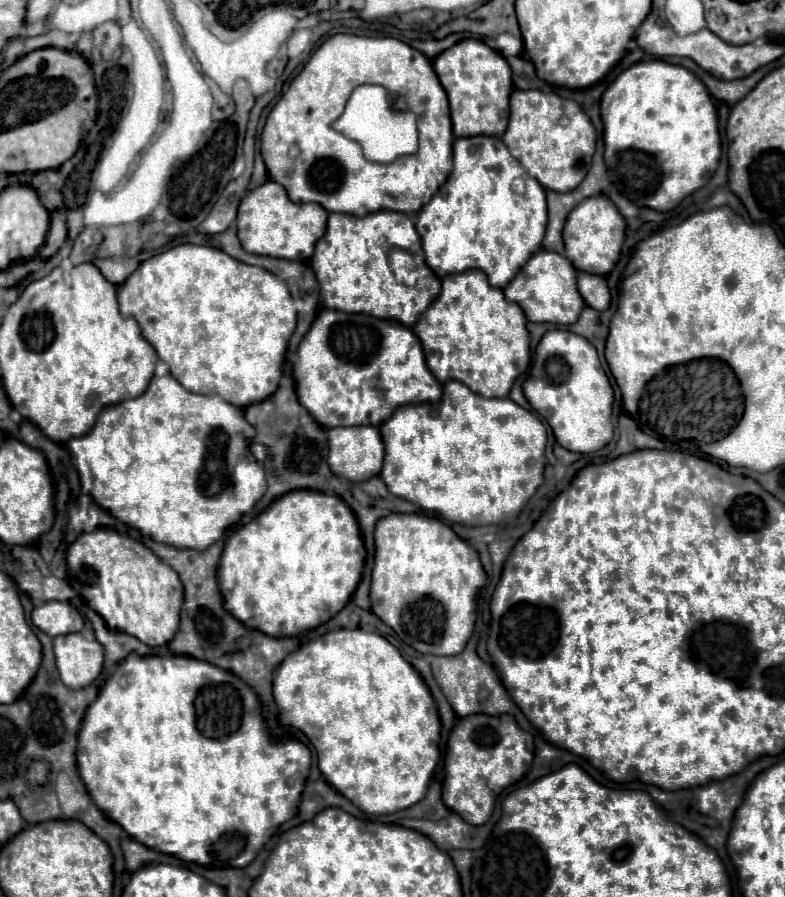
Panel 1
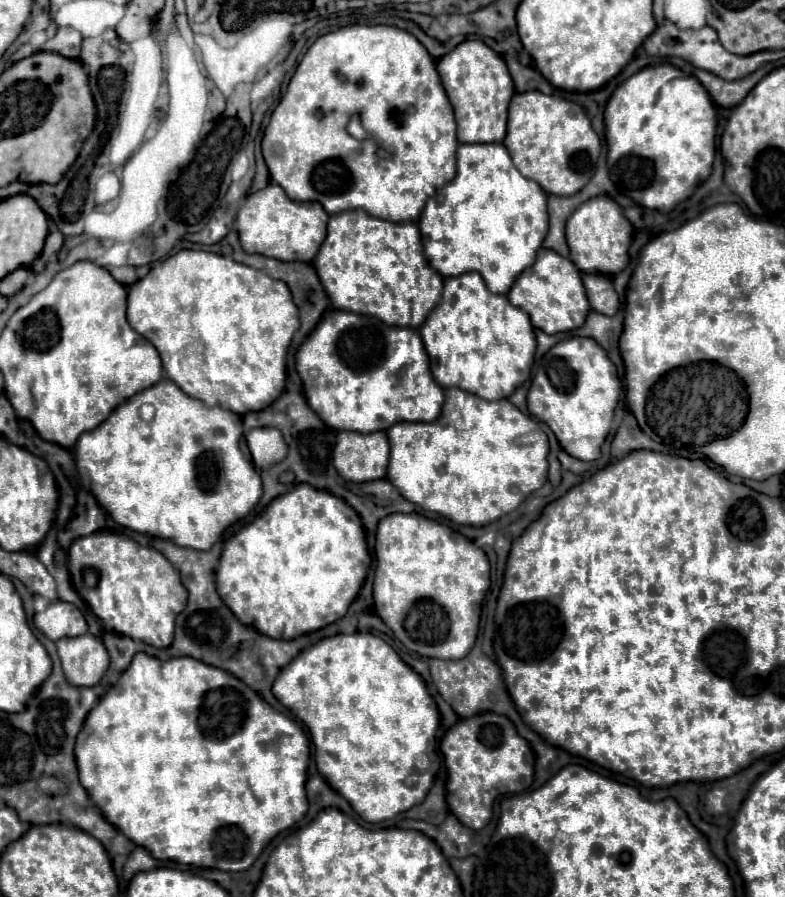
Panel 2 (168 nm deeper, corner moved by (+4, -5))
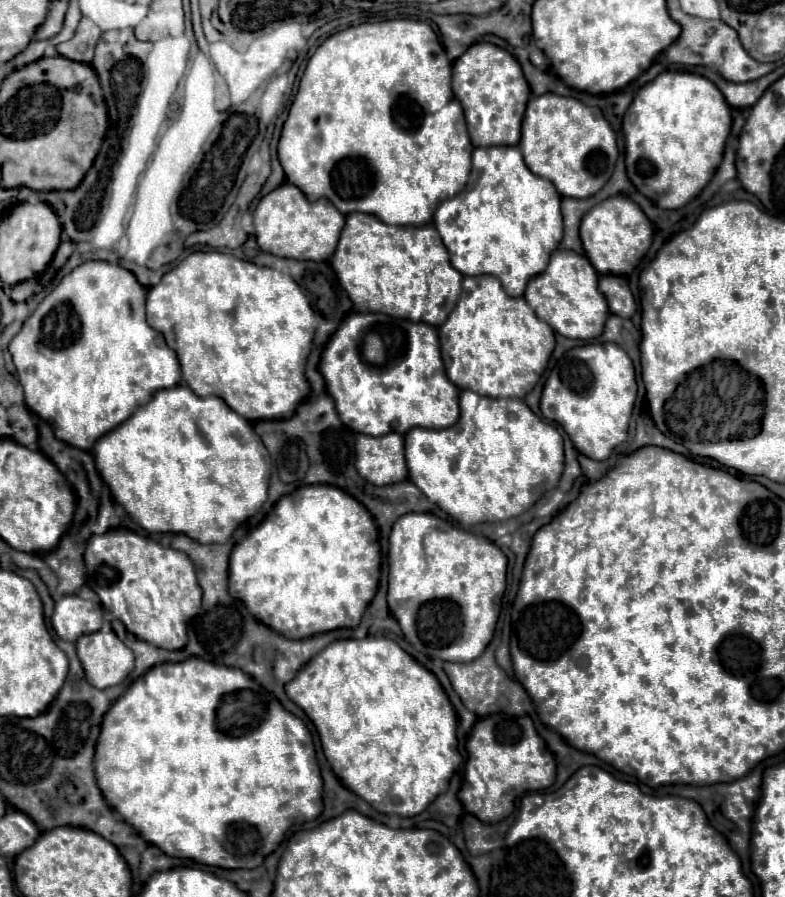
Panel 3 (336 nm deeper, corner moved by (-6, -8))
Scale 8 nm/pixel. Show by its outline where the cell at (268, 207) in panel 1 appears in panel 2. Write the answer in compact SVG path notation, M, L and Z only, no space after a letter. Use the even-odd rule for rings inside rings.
M270 183L268 187L246 197L246 203L242 205L238 213L236 225L238 225L240 243L246 253L260 253L280 261L310 263L316 257L326 237L328 219L330 215L324 211L320 203L316 201L296 203L288 199L288 195L284 193L284 189L280 189L280 185Z

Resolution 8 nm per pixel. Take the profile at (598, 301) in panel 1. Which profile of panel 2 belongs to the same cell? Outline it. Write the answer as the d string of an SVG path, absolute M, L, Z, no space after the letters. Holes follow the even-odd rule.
M586 273L582 279L592 309L602 315L616 315L620 307L620 299L618 293L614 291L612 279L608 275L598 275L598 273L596 275Z

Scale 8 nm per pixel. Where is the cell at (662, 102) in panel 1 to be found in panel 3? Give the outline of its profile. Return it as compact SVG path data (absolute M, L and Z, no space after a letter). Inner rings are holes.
M690 72L658 74L638 90L622 120L628 180L658 208L686 206L708 186L720 166L730 124L730 106L710 80Z

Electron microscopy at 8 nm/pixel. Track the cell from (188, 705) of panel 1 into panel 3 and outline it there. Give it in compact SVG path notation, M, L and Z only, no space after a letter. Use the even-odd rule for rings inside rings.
M188 658L184 662L166 662L150 668L142 678L134 680L132 686L110 706L110 710L104 714L102 730L96 744L96 780L98 788L102 790L106 802L150 844L158 846L164 854L172 858L188 858L200 864L208 866L220 866L220 868L258 868L264 858L276 850L276 846L284 840L286 830L292 824L310 822L322 812L322 776L316 762L314 742L312 734L306 728L306 724L296 718L294 714L286 712L284 706L268 694L256 680L252 680L248 674L244 674L238 668L218 666L212 662L206 662L202 658ZM282 774L290 774L290 784L282 788Z

